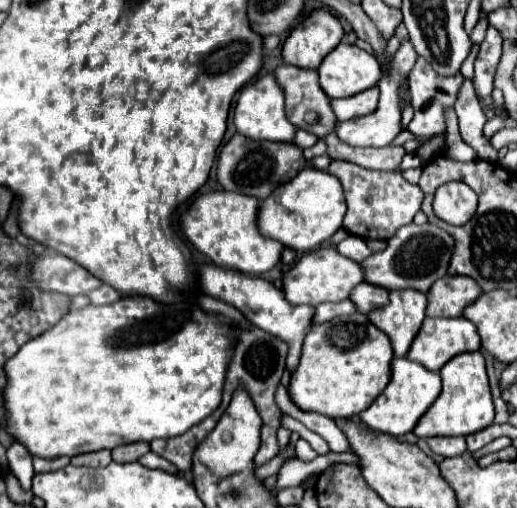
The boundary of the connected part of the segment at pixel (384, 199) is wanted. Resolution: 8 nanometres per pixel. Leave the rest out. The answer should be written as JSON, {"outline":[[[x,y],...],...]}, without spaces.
{"outline":[[[332,161],[328,171],[336,175],[346,191],[346,203],[348,211],[344,217],[344,229],[350,235],[356,235],[360,239],[382,239],[388,241],[394,237],[394,233],[412,223],[414,215],[420,211],[424,193],[418,185],[408,183],[402,173],[384,173],[384,171],[370,171],[362,169],[356,163],[350,161]]]}

